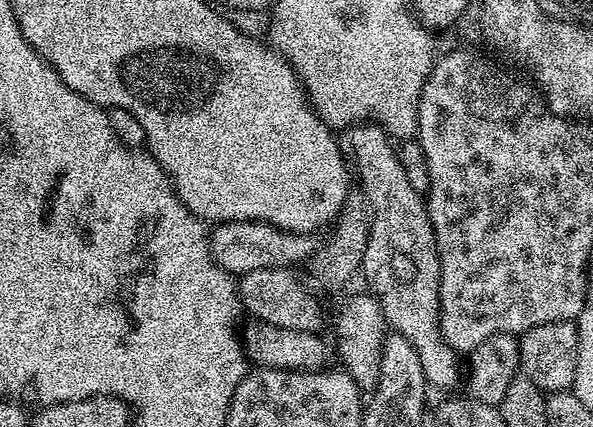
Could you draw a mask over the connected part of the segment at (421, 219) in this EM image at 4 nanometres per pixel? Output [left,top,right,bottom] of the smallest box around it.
[346,123,462,389]

